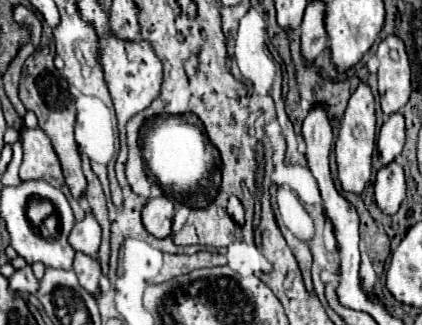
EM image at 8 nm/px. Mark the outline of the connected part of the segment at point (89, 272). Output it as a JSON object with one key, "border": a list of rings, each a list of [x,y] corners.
{"border":[[[76,253],[76,257],[74,257],[74,273],[76,273],[80,285],[88,293],[96,295],[100,291],[102,269],[100,269],[100,263],[94,257],[88,257],[84,253]]]}

